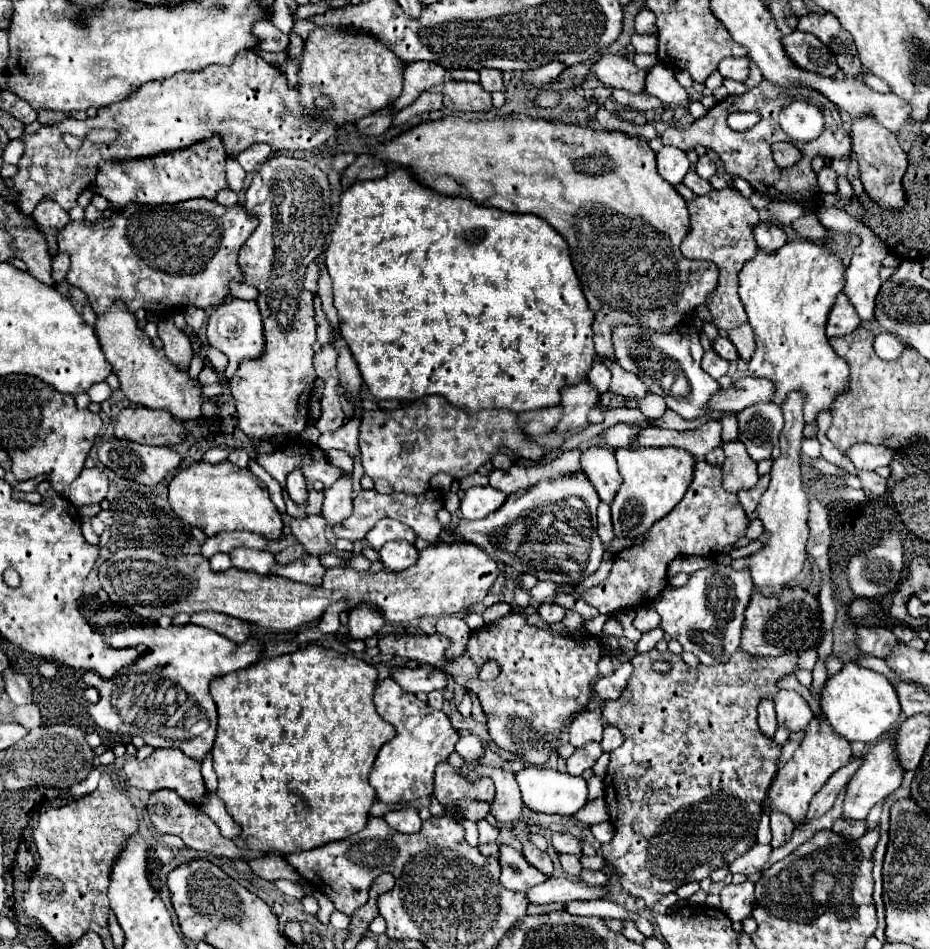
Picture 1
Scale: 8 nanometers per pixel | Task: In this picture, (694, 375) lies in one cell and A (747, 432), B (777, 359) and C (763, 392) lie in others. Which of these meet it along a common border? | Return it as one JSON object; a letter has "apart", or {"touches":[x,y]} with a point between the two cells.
{"A":"apart","B":"apart","C":{"touches":[708,400]}}

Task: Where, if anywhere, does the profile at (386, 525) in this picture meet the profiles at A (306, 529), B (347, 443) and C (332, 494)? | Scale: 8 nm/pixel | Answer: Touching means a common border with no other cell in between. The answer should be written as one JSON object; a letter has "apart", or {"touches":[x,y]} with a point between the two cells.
{"A":"apart","B":"apart","C":"apart"}

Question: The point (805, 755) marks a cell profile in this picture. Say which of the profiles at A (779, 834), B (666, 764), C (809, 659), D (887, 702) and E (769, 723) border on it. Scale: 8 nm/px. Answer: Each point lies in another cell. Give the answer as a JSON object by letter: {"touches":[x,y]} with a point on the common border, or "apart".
{"A":{"touches":[784,813]},"B":{"touches":[771,783]},"C":"apart","D":{"touches":[835,730]},"E":"apart"}

